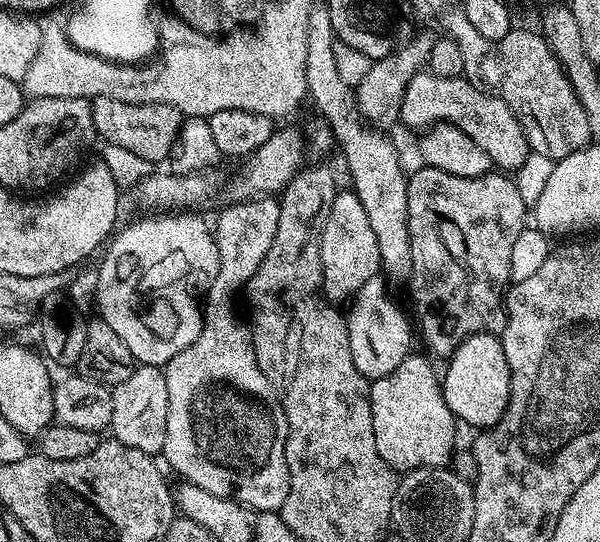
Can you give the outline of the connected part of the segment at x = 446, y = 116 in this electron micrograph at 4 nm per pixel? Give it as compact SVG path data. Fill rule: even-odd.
M429 72L412 76L404 92L398 117L401 125L411 126L417 132L425 131L440 122L460 127L473 142L484 148L484 152L488 152L491 163L502 172L517 172L520 164L524 164L532 152L524 128L512 108L508 108L508 104L504 104L504 100L494 94L473 86L465 76L445 78Z

